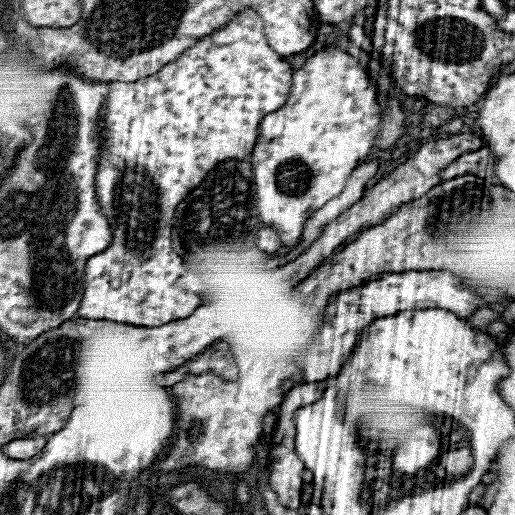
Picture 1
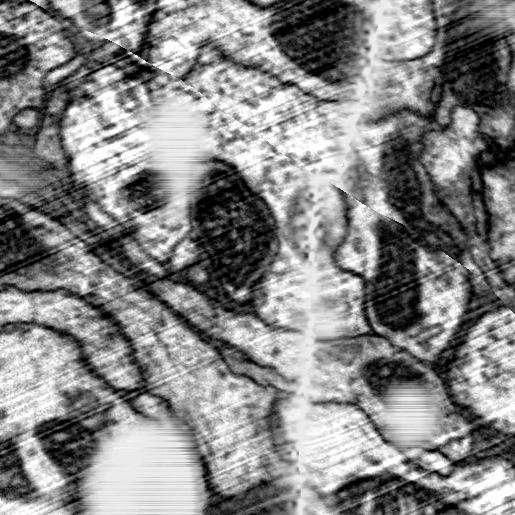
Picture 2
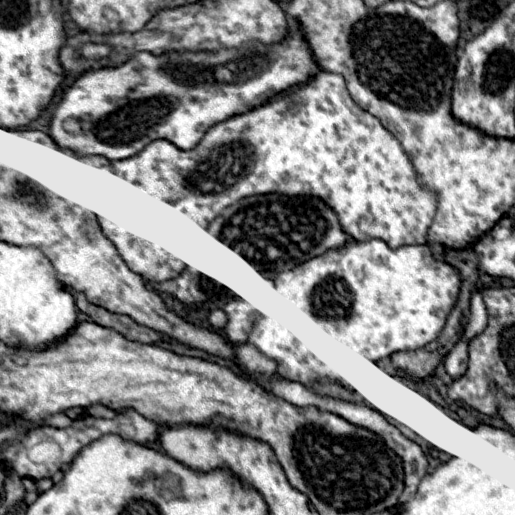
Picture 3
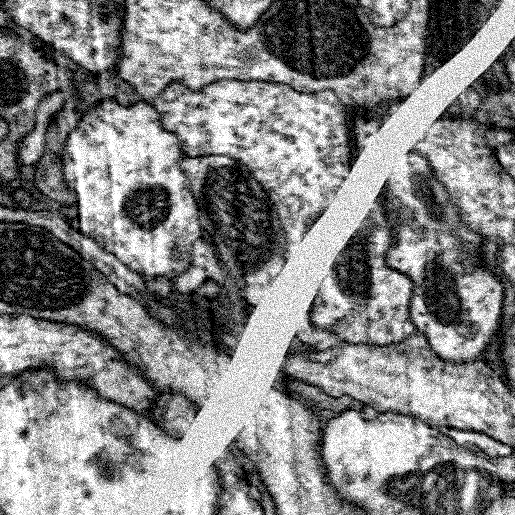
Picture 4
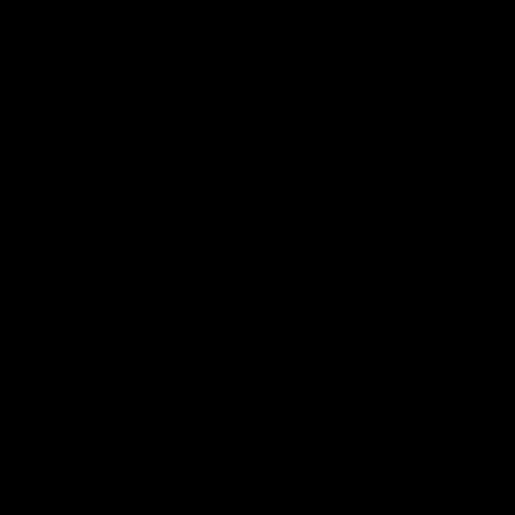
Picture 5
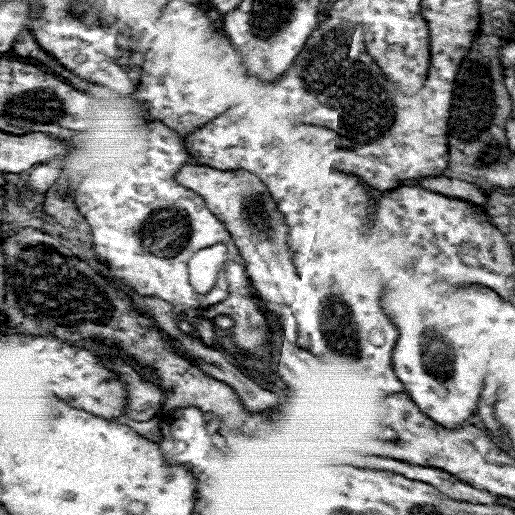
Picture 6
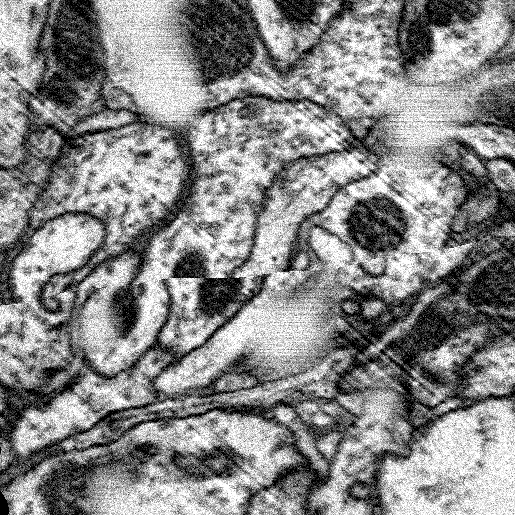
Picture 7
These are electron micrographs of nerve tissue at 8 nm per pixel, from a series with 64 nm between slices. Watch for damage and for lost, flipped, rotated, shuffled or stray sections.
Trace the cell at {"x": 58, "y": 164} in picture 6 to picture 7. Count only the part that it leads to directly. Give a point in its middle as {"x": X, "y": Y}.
{"x": 508, "y": 179}

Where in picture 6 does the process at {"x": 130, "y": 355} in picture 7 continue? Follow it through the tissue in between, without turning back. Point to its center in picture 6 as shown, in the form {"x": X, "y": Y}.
{"x": 442, "y": 371}

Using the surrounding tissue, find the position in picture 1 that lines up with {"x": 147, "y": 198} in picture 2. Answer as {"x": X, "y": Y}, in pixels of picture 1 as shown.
{"x": 299, "y": 188}

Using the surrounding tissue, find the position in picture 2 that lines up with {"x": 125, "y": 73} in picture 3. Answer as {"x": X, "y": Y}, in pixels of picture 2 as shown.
{"x": 445, "y": 272}

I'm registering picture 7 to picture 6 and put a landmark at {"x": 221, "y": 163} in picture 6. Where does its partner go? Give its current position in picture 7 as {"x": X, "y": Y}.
{"x": 321, "y": 151}

